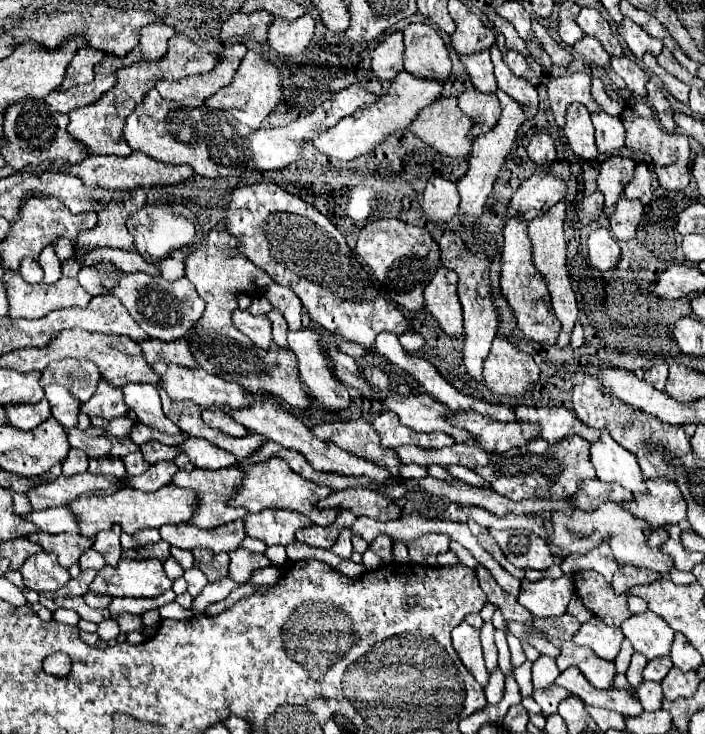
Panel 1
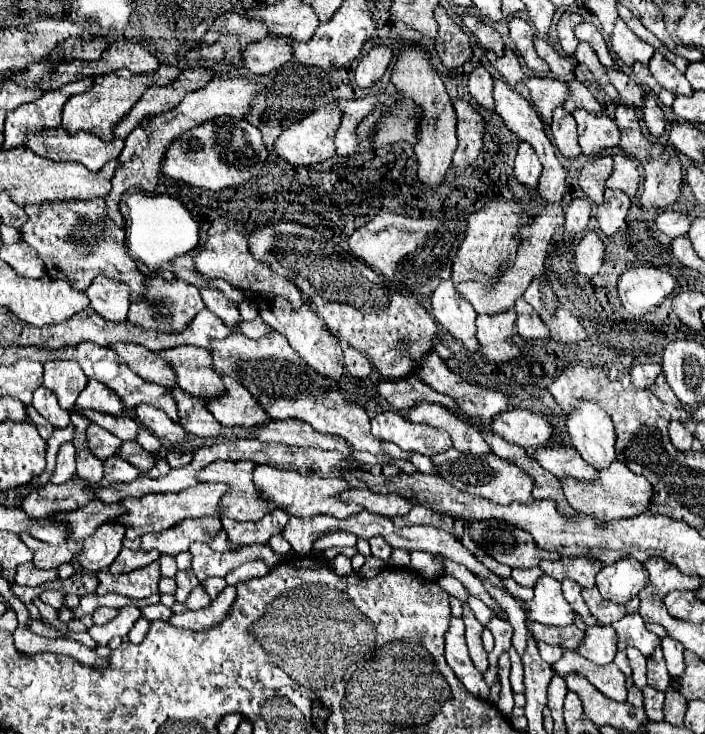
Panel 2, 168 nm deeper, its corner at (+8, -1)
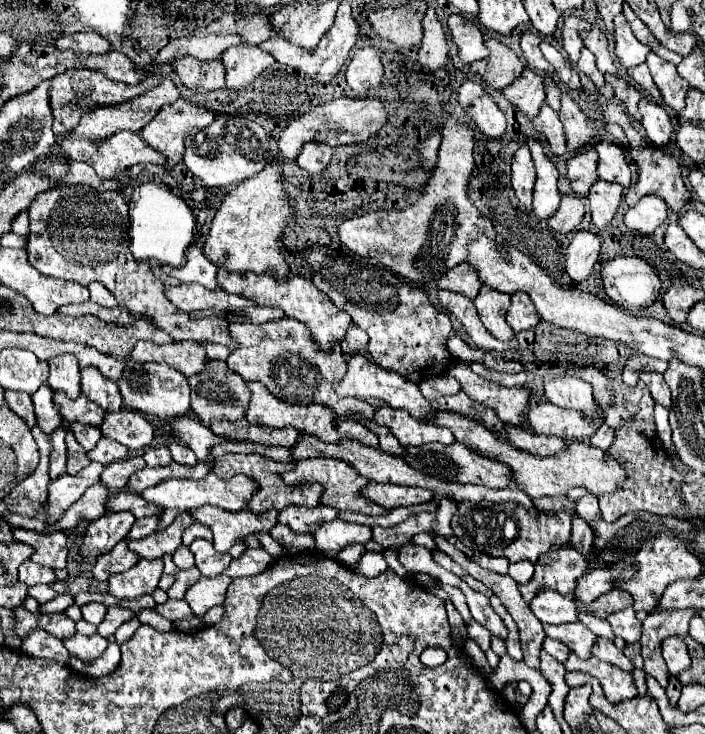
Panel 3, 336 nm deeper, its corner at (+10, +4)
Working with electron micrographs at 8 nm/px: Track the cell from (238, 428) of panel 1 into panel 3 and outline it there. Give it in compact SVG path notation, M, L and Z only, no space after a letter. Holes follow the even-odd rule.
M128 360L126 372L122 374L122 380L118 382L124 404L136 410L142 410L144 414L156 416L160 420L166 418L180 418L190 414L190 384L186 376L176 372L174 368L166 364L138 364Z

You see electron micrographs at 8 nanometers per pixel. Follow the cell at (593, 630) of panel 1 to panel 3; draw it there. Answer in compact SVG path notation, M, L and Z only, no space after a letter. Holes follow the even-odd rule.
M600 636L600 638L594 642L594 646L592 646L592 656L596 656L598 660L604 660L604 662L610 662L610 664L622 668L622 670L628 670L628 672L634 670L632 662L630 662L630 660L622 654L622 650L618 650L618 648L614 646L614 642L608 640L608 638L602 638L602 636Z

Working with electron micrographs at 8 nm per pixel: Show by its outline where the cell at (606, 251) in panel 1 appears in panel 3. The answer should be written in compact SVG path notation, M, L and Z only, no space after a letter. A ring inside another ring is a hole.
M580 230L570 240L566 250L566 272L574 282L586 280L600 256L600 240L590 230Z

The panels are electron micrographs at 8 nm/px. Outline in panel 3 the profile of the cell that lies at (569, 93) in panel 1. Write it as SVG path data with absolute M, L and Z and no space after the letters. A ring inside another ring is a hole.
M526 68L520 78L514 80L514 84L510 84L508 88L504 88L506 98L516 104L526 116L534 118L538 116L538 108L544 104L546 100L546 92L544 92L544 78L540 74L536 74L534 70Z

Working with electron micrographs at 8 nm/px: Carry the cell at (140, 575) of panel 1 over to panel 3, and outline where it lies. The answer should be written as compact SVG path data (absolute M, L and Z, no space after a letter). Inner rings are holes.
M140 560L134 568L114 574L108 580L108 594L116 598L140 598L152 594L162 576L162 560Z

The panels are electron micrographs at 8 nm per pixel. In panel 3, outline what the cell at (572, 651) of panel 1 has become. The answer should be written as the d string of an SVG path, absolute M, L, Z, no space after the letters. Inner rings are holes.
M570 652L568 660L564 662L564 668L570 670L570 672L572 672L572 670L588 672L588 674L592 674L594 678L598 678L598 680L600 680L600 686L602 686L602 690L604 690L604 696L606 696L610 702L614 702L614 704L638 696L630 672L624 672L622 668L612 666L612 664L608 664L608 662L602 662L602 660L594 658L594 656L588 658L588 660L582 660L582 658L578 658L574 652Z

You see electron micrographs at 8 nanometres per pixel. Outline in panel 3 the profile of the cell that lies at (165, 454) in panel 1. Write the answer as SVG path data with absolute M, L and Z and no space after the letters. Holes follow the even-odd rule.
M102 438L94 450L88 452L90 454L90 460L96 460L100 464L112 464L112 462L118 462L118 460L126 460L130 456L128 448L118 444L116 440L110 440L110 438Z

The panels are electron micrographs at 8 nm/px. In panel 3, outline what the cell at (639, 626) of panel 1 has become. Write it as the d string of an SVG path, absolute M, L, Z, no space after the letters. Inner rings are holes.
M624 608L620 612L614 612L608 616L608 622L612 626L614 636L620 636L626 642L638 642L642 634L642 624L636 620L632 608Z

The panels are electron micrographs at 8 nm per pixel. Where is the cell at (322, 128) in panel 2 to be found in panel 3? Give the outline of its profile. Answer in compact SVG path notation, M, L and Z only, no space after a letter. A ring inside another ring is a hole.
M306 142L302 146L302 152L296 156L296 164L310 174L318 174L328 166L332 156L334 156L334 148L322 142Z

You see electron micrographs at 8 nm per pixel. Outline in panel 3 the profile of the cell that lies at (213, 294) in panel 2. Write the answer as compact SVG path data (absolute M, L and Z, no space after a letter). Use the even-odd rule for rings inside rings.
M192 244L186 250L186 264L182 268L166 268L162 266L162 270L168 276L178 278L180 282L196 282L202 284L204 288L212 288L212 290L222 290L222 286L218 286L216 282L216 266L206 260L206 256L202 254L202 246L200 244Z

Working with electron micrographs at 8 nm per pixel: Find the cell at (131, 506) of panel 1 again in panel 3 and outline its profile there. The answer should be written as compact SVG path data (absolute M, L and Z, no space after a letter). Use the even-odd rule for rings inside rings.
M208 472L206 478L202 480L186 480L186 478L170 478L154 488L146 488L146 492L142 492L140 496L144 500L150 500L150 504L158 504L162 508L160 516L158 516L158 530L166 528L178 514L182 512L188 512L188 510L194 510L194 508L200 508L204 504L210 504L210 506L218 506L218 508L224 508L224 510L230 510L230 512L236 512L236 510L242 510L246 506L246 500L252 496L252 492L258 488L258 484L254 480L250 480L248 476L244 474L238 474L238 476L232 476L230 480L222 480L218 478L216 474Z

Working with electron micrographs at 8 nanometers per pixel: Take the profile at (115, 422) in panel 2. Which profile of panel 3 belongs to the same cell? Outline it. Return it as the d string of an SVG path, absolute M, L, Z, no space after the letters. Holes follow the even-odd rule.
M54 392L54 402L58 404L62 418L70 424L80 422L80 424L90 424L90 426L100 426L106 416L106 410L98 408L98 404L94 404L86 396L78 396L76 400L70 400L62 392Z

